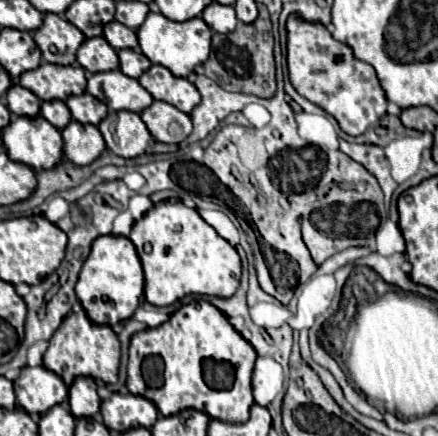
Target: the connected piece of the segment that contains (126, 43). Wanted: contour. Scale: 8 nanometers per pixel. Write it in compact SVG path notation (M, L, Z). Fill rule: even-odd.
M110 22L110 24L106 24L106 28L104 28L104 38L108 40L108 44L118 52L118 50L124 50L124 48L130 48L130 50L140 50L138 48L138 36L136 36L136 32L134 30L130 30L130 28L126 28L124 24L120 24L120 22Z

